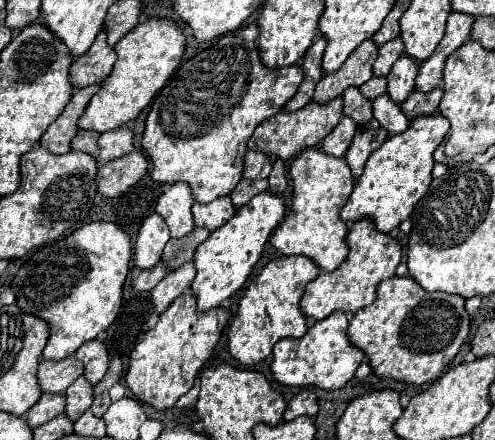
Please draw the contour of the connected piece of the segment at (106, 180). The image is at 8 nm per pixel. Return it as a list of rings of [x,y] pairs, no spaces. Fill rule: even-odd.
[[[133,151],[129,155],[117,157],[101,167],[101,177],[97,181],[99,191],[105,197],[115,197],[125,193],[147,173],[149,159],[143,151]]]

